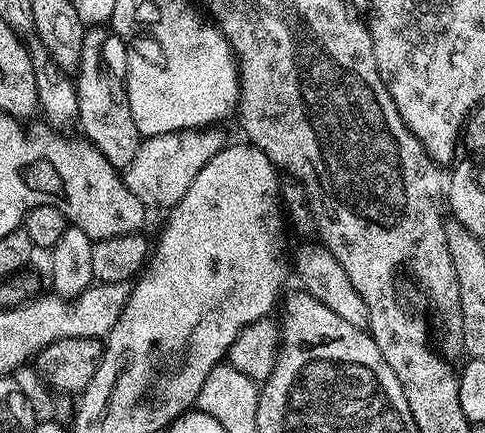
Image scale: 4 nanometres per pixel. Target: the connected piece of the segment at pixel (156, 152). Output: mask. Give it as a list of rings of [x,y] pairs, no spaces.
[[[195,129],[193,131],[173,131],[172,133],[162,133],[160,135],[147,135],[139,142],[136,149],[136,157],[132,157],[130,164],[124,168],[124,182],[126,188],[133,195],[140,197],[140,201],[147,209],[163,207],[169,209],[174,207],[182,198],[184,193],[188,193],[188,185],[196,181],[196,173],[216,157],[216,153],[224,146],[222,135],[218,129]]]

